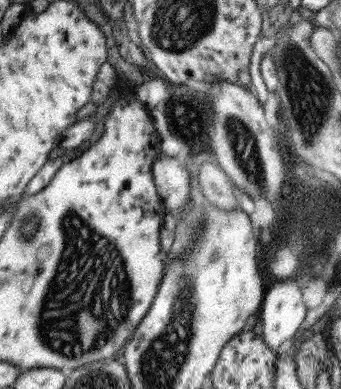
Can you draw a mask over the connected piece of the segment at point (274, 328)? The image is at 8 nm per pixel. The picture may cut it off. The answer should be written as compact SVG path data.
M296 278L278 281L265 289L259 315L262 318L262 339L270 349L280 352L292 341L308 312Z

